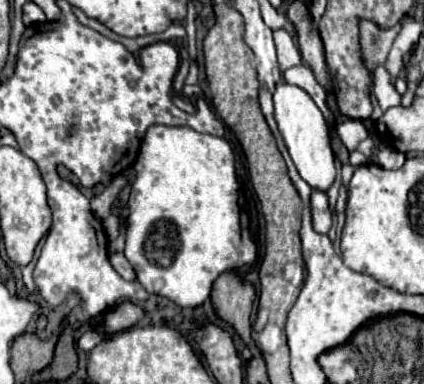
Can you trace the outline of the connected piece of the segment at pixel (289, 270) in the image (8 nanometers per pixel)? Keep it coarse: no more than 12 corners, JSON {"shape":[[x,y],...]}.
{"shape":[[272,135],[240,139],[266,217],[258,343],[304,283],[302,203]]}

